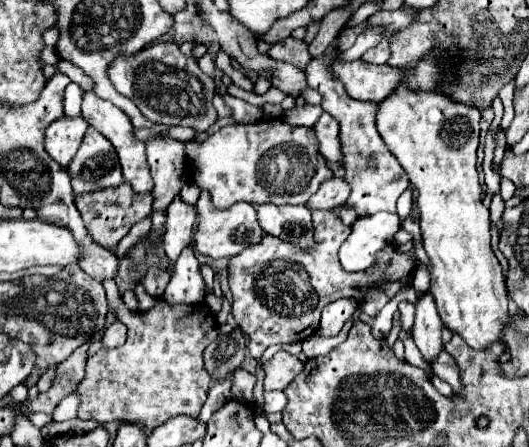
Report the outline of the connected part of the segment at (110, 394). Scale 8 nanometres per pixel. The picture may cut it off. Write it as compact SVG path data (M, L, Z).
M115 280L103 281L107 302L111 312L117 316L119 322L127 326L127 342L121 348L101 348L97 354L87 358L85 378L77 386L77 392L81 396L79 406L79 418L81 420L95 420L99 424L107 424L111 420L119 422L133 422L141 424L147 430L153 430L167 422L173 416L185 414L185 416L197 416L203 402L207 400L209 390L209 372L203 366L203 350L217 338L217 320L215 314L209 310L207 304L167 304L163 296L155 298L155 306L151 310L132 312L121 300L118 286Z

